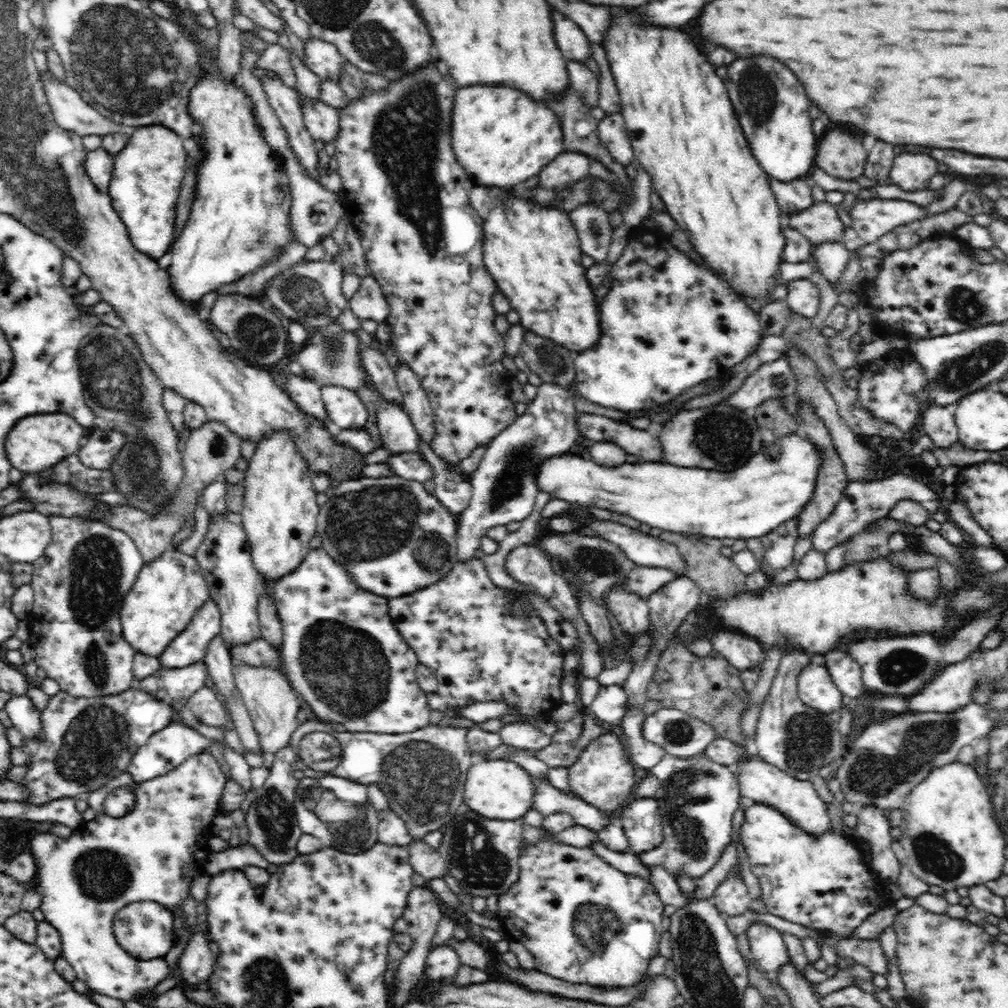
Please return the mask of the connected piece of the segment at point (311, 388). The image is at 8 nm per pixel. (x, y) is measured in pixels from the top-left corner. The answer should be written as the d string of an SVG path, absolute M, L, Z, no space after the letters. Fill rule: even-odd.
M293 374L288 376L284 391L306 415L324 421L333 433L338 432L339 428L327 420L327 411L321 398L320 385L310 379Z

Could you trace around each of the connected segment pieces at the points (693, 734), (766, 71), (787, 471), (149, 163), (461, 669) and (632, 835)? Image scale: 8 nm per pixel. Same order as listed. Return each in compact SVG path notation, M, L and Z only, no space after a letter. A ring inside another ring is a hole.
M660 706L656 712L646 715L642 723L642 738L658 744L665 753L673 756L691 757L704 752L710 742L716 738L715 728L684 711Z
M770 56L736 58L728 66L726 88L752 154L768 176L788 182L810 175L817 142L808 114L810 100L794 72Z
M788 434L776 438L774 442L763 443L759 451L732 472L684 468L684 466L670 466L658 462L644 462L644 464L636 462L636 464L622 464L618 468L606 468L598 466L587 456L568 452L545 459L536 474L536 484L539 485L539 490L550 495L550 499L566 500L576 504L576 508L592 505L627 514L639 520L645 529L661 528L691 537L700 534L700 537L703 535L713 539L748 539L772 533L780 524L798 516L815 494L815 484L821 467L823 467L823 452L820 452L820 448L806 436Z
M144 125L132 130L130 135L128 144L125 144L125 147L115 154L109 190L106 193L110 195L114 210L125 224L132 244L138 251L158 260L170 250L176 238L174 230L175 208L184 175L187 174L189 156L184 148L183 137L166 125Z
M478 557L472 558L464 562L464 564L455 564L443 577L438 579L435 583L428 585L424 588L418 589L413 593L406 593L405 595L398 595L387 599L389 608L389 615L392 617L393 623L400 634L405 638L405 641L414 649L416 656L418 656L419 664L423 664L434 671L436 680L438 681L437 693L444 698L449 706L455 708L475 703L476 701L491 701L500 700L506 701L508 705L515 706L515 710L510 714L519 716L518 721L528 723L528 718L533 715L541 715L549 720L549 714L552 710L556 709L562 703L562 693L560 693L560 683L562 682L562 661L564 656L561 655L557 642L549 635L547 628L539 616L535 616L535 611L532 608L525 606L523 600L511 600L511 596L507 591L492 583L486 574L484 562Z
M636 798L627 803L618 825L626 833L634 854L652 850L664 839L659 804L654 798Z

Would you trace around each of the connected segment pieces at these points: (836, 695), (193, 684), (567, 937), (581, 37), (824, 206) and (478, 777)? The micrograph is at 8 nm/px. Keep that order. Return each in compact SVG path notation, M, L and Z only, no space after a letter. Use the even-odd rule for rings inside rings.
M810 654L810 664L798 675L797 691L802 702L827 715L840 709L845 702L843 694L832 681L822 654Z
M202 660L184 668L170 669L161 667L156 674L160 687L164 688L172 699L170 706L186 706L188 698L204 686L209 674L207 664Z
M543 828L538 843L521 844L518 880L497 900L497 918L509 940L522 942L534 956L536 970L568 980L572 984L618 988L635 985L647 978L648 962L659 954L664 904L644 876L624 873L596 855L590 847L578 848L556 841L554 833Z
M558 11L551 16L554 38L564 59L585 64L591 54L590 41L586 33L570 17Z
M827 201L814 202L812 206L804 210L790 213L788 218L790 220L789 226L804 234L810 241L811 247L818 243L841 241L845 226L838 217L837 209L838 205L833 205Z
M508 759L489 760L474 764L468 770L463 801L491 820L521 820L534 807L537 784L524 768Z

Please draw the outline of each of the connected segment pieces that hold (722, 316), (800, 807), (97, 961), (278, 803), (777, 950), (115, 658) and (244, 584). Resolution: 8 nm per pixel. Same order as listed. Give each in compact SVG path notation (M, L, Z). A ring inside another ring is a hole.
M627 244L622 252L620 260L612 268L612 278L620 284L612 284L610 292L604 296L604 300L599 304L599 325L601 330L600 340L594 348L588 348L578 353L575 358L575 380L578 392L584 398L594 404L602 407L616 409L624 413L631 411L646 412L648 408L656 409L656 406L662 406L670 403L674 398L680 396L680 392L700 384L703 380L709 378L718 378L721 372L736 364L742 362L747 356L757 351L760 346L760 340L764 338L763 330L758 321L758 314L754 313L742 297L736 292L736 288L728 281L723 280L711 272L708 268L700 268L695 262L686 255L684 251L671 248L656 248L656 246L646 246L646 244Z
M752 755L745 762L736 763L732 768L739 778L739 794L742 798L772 805L792 824L812 836L820 836L831 830L832 824L828 817L828 809L814 790L813 782L797 780L776 766L763 762L757 755Z
M200 752L200 754L190 756L188 760L182 762L182 764L176 767L175 770L172 770L172 772L168 772L168 774L164 774L164 776L158 776L158 778L152 778L152 780L148 780L146 782L136 783L130 774L121 773L120 776L116 776L113 778L113 780L110 780L108 784L104 786L104 788L97 789L95 792L87 794L85 798L89 804L89 807L96 812L96 820L92 820L92 834L90 834L90 832L84 832L84 828L81 827L80 830L74 830L70 836L64 836L64 839L62 839L60 835L54 835L54 833L46 834L46 829L43 828L40 830L40 834L31 840L31 852L37 856L37 859L35 860L36 872L34 876L34 880L36 879L36 886L34 888L36 893L40 895L41 903L39 908L42 910L42 914L44 914L45 921L54 926L57 933L60 935L62 941L62 956L68 961L68 963L70 963L70 965L72 965L72 968L74 968L76 971L77 978L82 980L82 982L85 982L86 986L93 990L93 992L98 994L106 994L108 996L112 996L112 998L118 998L122 1000L122 1002L124 1000L138 1001L137 998L142 993L145 993L148 989L154 989L155 986L162 982L162 980L164 980L170 973L170 967L168 967L168 962L166 961L165 957L140 960L126 952L126 950L120 946L120 943L118 943L118 940L116 940L116 937L114 936L112 922L115 920L116 912L123 910L128 903L152 901L161 904L161 906L166 906L169 912L174 912L175 936L180 937L182 934L184 934L183 918L182 914L180 914L180 910L178 910L178 906L182 906L182 904L188 900L188 896L190 896L190 888L192 888L194 878L196 878L196 876L202 876L204 872L207 872L205 866L208 862L208 857L213 853L208 845L208 839L212 834L210 827L212 824L212 818L218 812L218 800L220 800L220 794L222 794L222 791L224 790L224 782L226 781L226 774L222 772L221 766L219 766L218 762L216 762L214 756L212 756L210 752ZM130 786L134 787L134 795L136 795L136 806L134 806L134 810L132 810L132 812L128 812L128 814L126 814L126 816L122 816L122 818L113 818L112 816L106 815L103 807L103 802L106 800L106 798L116 788L127 788Z
M294 743L278 750L270 768L270 776L266 778L266 782L261 788L254 789L256 798L252 800L246 814L246 823L250 830L248 844L254 845L256 851L262 853L264 860L277 866L288 864L300 855L296 843L303 831L298 825L294 809L294 799L299 781L294 778L293 774L298 769L296 766L298 762Z
M758 922L752 923L745 933L759 968L776 976L779 968L790 959L782 933L768 924Z
M52 515L52 526L56 526L58 534L62 536L52 535L44 554L31 562L34 565L30 583L36 599L33 602L36 628L30 632L36 638L35 663L70 695L84 697L122 692L133 686L135 652L128 640L124 639L120 610L124 596L132 588L144 564L143 555L128 533L100 520Z
M214 514L202 544L196 550L196 560L208 585L209 600L213 600L219 610L221 616L219 635L223 638L228 652L236 645L260 638L256 588L260 586L262 580L252 561L252 547L244 526L232 522L228 516Z

